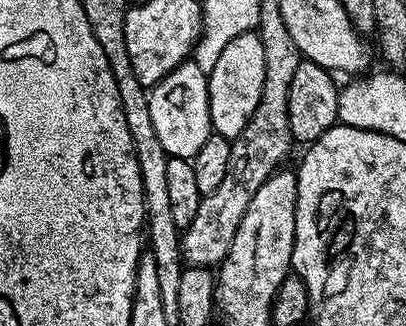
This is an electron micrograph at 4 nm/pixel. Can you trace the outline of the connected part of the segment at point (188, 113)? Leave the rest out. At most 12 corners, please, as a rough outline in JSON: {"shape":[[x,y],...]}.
{"shape":[[188,60],[150,87],[157,140],[194,158],[213,133],[208,75]]}

